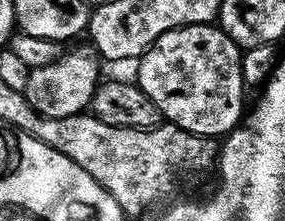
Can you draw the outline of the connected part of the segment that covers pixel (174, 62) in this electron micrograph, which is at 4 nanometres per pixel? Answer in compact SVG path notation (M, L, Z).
M216 24L184 25L155 39L153 46L136 62L135 83L159 107L162 118L168 124L178 125L183 131L200 137L221 139L242 124L247 109L242 54L242 46L236 45Z

